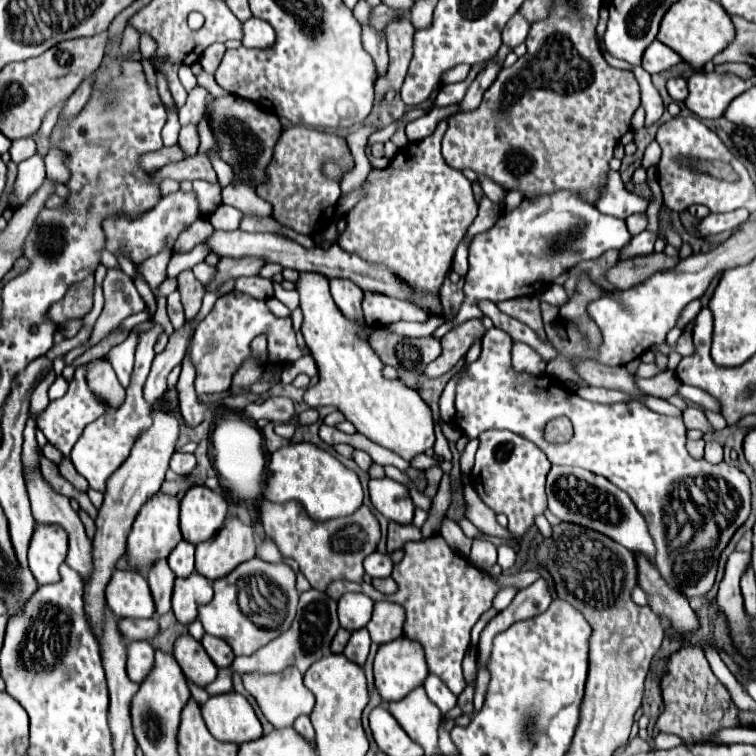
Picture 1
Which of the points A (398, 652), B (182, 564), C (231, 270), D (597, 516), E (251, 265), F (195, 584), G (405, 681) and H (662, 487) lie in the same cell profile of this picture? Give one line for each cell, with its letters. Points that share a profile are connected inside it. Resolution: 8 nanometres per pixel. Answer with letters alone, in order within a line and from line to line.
A G
B
C E
D
F
H

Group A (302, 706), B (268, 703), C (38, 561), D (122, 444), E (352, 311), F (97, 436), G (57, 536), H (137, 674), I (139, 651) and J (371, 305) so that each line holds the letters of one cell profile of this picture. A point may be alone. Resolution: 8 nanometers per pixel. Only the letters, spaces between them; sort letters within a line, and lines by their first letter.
A B
C G
D F
E
H I
J

